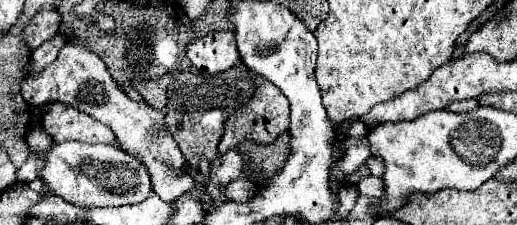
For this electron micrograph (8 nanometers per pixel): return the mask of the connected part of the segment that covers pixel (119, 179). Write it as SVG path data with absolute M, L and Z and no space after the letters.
M54 144L46 154L46 166L40 172L40 178L50 194L56 194L66 202L78 204L82 208L140 204L152 192L152 182L146 166L128 152L106 144Z

